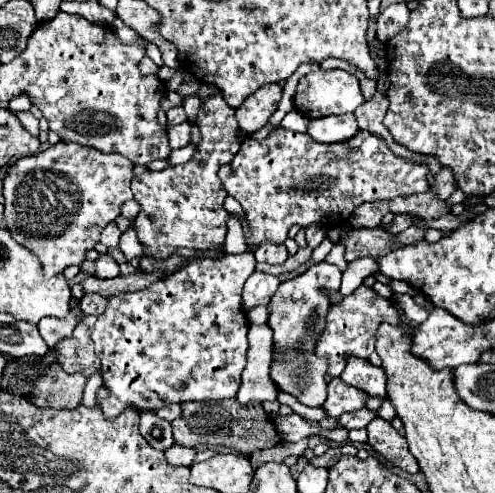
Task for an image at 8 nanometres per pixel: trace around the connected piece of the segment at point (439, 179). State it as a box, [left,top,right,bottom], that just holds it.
[431,167,457,199]

